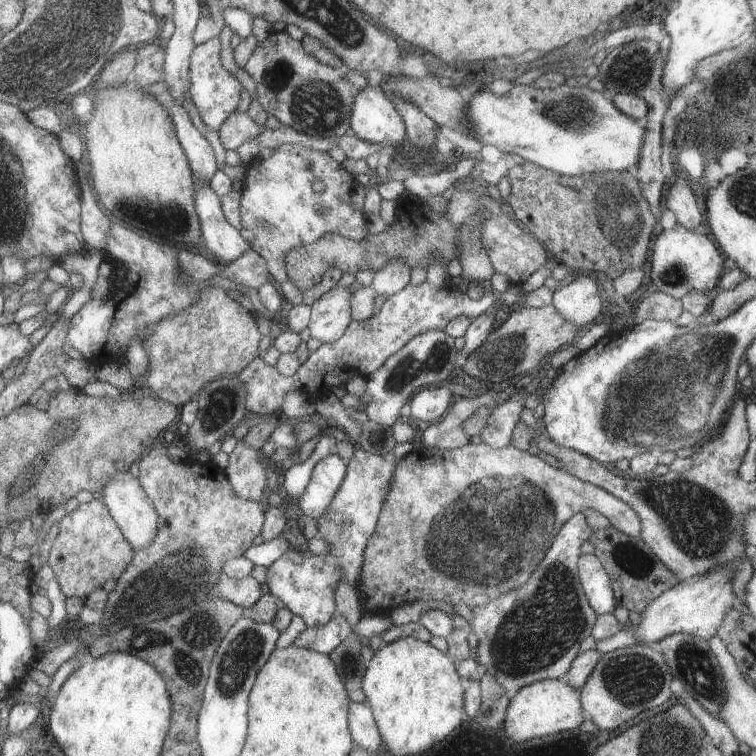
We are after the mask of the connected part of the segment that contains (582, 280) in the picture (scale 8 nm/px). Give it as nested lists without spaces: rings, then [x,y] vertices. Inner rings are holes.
[[[577,274],[577,278],[567,284],[559,286],[553,292],[553,302],[551,302],[569,322],[577,324],[579,328],[587,330],[591,320],[601,312],[601,298],[599,298],[599,288],[595,280],[589,276]]]

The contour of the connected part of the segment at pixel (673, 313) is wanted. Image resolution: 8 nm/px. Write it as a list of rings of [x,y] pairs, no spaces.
[[[653,292],[647,298],[643,298],[637,308],[637,324],[645,320],[655,320],[655,322],[675,322],[675,318],[681,314],[681,300],[671,298],[663,292]]]

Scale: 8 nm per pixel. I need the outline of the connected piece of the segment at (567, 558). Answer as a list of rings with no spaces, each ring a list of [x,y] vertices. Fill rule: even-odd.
[[[587,514],[571,516],[549,546],[531,578],[493,604],[473,608],[473,632],[479,640],[477,658],[481,674],[493,674],[507,690],[523,690],[541,680],[561,680],[571,662],[579,656],[579,642],[591,636],[595,610],[583,596],[581,578],[577,578],[579,546],[591,536]]]

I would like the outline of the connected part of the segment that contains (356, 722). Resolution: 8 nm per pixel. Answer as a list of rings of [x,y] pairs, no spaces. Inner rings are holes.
[[[353,702],[351,706],[351,734],[357,746],[363,746],[371,754],[385,748],[385,736],[381,734],[381,726],[377,722],[377,714],[365,702]]]

